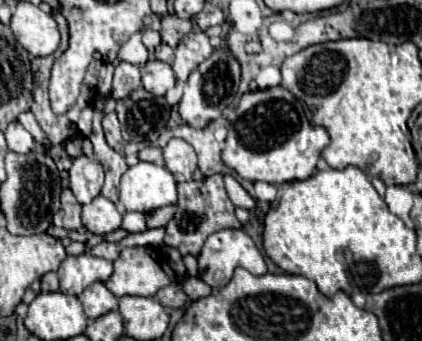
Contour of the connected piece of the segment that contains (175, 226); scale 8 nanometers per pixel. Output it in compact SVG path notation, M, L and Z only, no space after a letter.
M212 175L206 181L186 181L178 185L178 213L166 225L164 243L178 249L182 255L198 255L208 235L216 229L240 229L240 221L234 215L234 205L226 195L222 175Z

